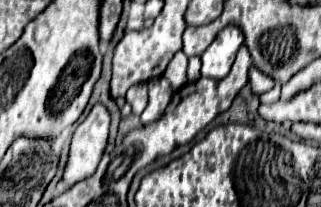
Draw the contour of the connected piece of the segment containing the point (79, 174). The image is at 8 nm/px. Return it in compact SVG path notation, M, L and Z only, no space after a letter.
M94 104L72 136L68 162L60 184L74 186L96 172L106 152L108 128L110 128L108 108L104 104Z

